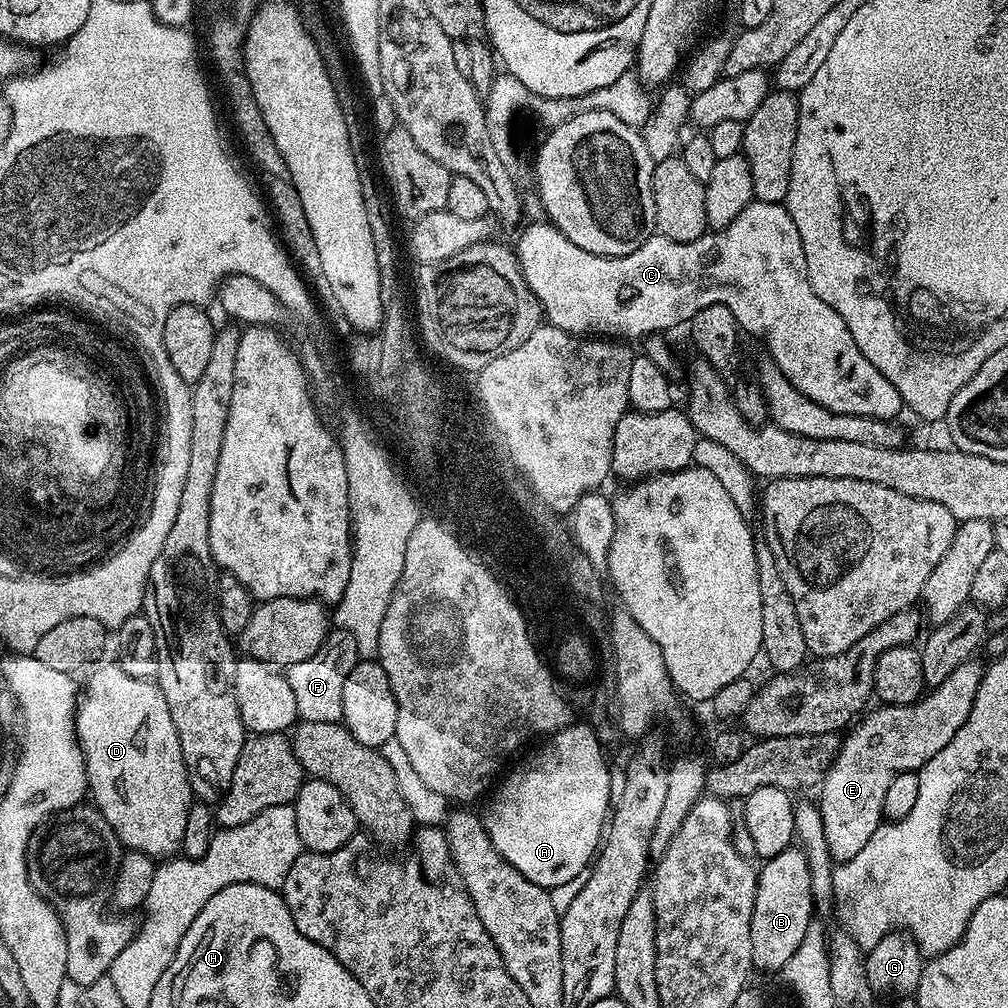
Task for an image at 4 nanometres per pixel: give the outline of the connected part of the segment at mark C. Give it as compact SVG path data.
M753 199L752 203L746 206L746 210L742 210L742 214L738 214L738 218L734 218L734 222L730 222L730 226L726 226L723 230L709 231L701 240L674 242L665 236L653 234L649 240L642 242L642 246L638 246L638 250L634 250L625 256L595 256L590 254L586 250L582 250L582 246L574 246L574 242L570 242L548 222L529 223L527 227L528 229L521 234L520 241L514 244L516 261L520 263L520 273L530 286L534 298L538 298L543 319L547 323L553 324L558 330L566 330L581 338L588 338L595 334L600 338L627 338L629 341L636 339L639 341L641 338L647 338L656 333L667 333L667 328L676 328L679 324L687 325L694 318L694 314L698 314L698 310L702 310L706 306L725 304L730 310L730 314L734 314L734 318L741 329L747 335L749 332L754 339L761 340L768 347L767 355L778 366L778 370L782 370L782 374L798 391L806 394L806 398L818 402L818 406L838 414L858 414L859 416L869 416L889 422L895 421L896 415L905 411L898 390L894 390L894 386L890 386L889 380L882 378L882 374L878 374L878 370L874 370L874 366L866 359L866 354L862 354L862 350L858 350L850 330L846 330L846 322L842 322L842 314L838 314L838 310L830 310L830 306L826 306L826 302L822 302L822 298L818 298L818 294L814 294L814 286L810 286L810 278L806 274L806 254L802 250L802 238L798 238L798 226L794 226L794 218L790 218L788 209L784 204Z

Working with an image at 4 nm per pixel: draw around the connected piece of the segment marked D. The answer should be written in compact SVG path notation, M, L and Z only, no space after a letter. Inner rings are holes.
M100 662L87 673L88 685L83 685L82 695L79 697L76 708L76 736L80 739L80 749L84 751L84 761L88 771L88 791L91 803L110 822L114 834L120 839L125 849L133 852L141 852L153 858L172 858L180 852L182 842L182 830L186 830L186 814L194 803L192 787L188 781L186 762L182 758L182 746L178 742L178 730L174 730L174 718L170 718L170 706L166 706L166 698L162 694L160 685L152 680L142 678L130 678L126 670L122 670L119 663L104 664Z

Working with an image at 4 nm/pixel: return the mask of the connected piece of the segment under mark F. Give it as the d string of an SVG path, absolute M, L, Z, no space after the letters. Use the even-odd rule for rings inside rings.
M333 627L324 645L310 658L302 662L287 665L286 675L290 682L290 690L294 690L294 702L298 702L298 717L310 722L343 721L342 714L342 686L346 686L346 674L354 670L360 660L358 646L354 646L354 637L346 634L346 630Z

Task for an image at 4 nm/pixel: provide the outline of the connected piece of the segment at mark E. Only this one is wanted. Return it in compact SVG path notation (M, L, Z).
M973 658L962 662L962 666L958 666L954 674L950 674L950 678L946 678L946 682L935 685L915 704L884 704L876 709L873 707L865 711L847 729L834 762L828 767L828 772L818 785L818 803L826 830L826 842L830 846L833 861L854 858L854 854L858 854L858 850L862 850L862 846L870 842L870 834L874 834L874 830L878 830L878 826L885 819L884 803L886 790L890 790L890 782L894 782L898 774L916 772L923 768L926 762L930 762L930 758L934 758L934 754L938 754L938 750L942 750L942 746L946 746L946 742L950 742L950 738L954 738L954 734L958 734L958 730L962 730L966 718L970 718L978 686L984 677L985 665L979 664L978 661L979 659Z

